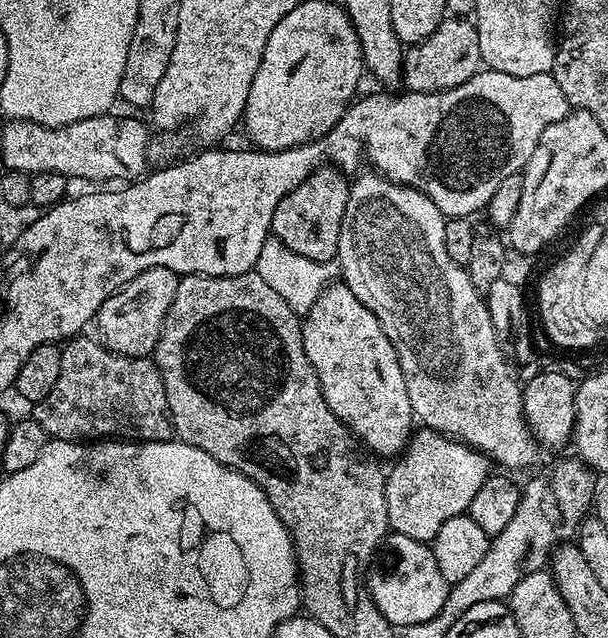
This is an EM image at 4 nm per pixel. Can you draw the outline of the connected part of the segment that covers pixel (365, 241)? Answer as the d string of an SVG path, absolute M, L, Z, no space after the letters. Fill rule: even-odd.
M375 172L364 173L357 173L351 179L348 188L346 212L342 216L342 232L340 233L338 248L336 249L338 263L340 262L340 270L344 273L342 275L344 285L350 288L350 292L354 292L354 296L358 296L358 300L362 300L362 304L366 304L366 308L370 308L370 312L374 312L374 316L382 324L382 332L386 332L386 336L392 342L394 352L400 361L402 376L406 380L406 392L410 392L410 404L412 405L413 415L419 421L421 418L424 421L421 423L427 429L437 430L439 434L444 434L447 438L454 438L465 442L466 445L479 450L485 458L491 460L495 465L497 462L498 465L509 466L512 470L520 470L523 466L534 465L536 457L542 453L542 450L532 431L528 429L528 422L524 419L524 396L521 383L519 381L516 383L512 379L513 367L510 365L505 351L504 354L500 351L502 338L501 335L496 333L485 297L474 288L467 269L462 266L456 266L454 260L450 260L450 256L446 252L444 239L446 215L436 207L434 200L427 198L422 191L415 190L412 186L401 186L399 182L391 182L383 174Z

